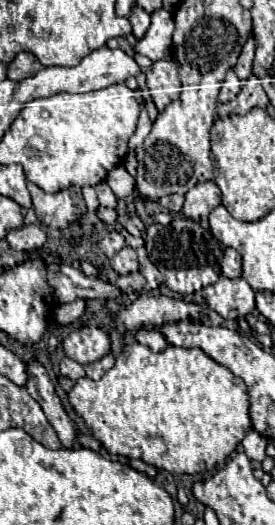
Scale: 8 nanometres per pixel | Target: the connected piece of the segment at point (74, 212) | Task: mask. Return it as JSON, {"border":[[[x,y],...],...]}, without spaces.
{"border":[[[28,183],[28,189],[32,195],[32,209],[36,211],[36,217],[48,227],[64,229],[70,223],[78,223],[88,213],[80,187],[70,187],[52,195],[44,193],[34,183]]]}

